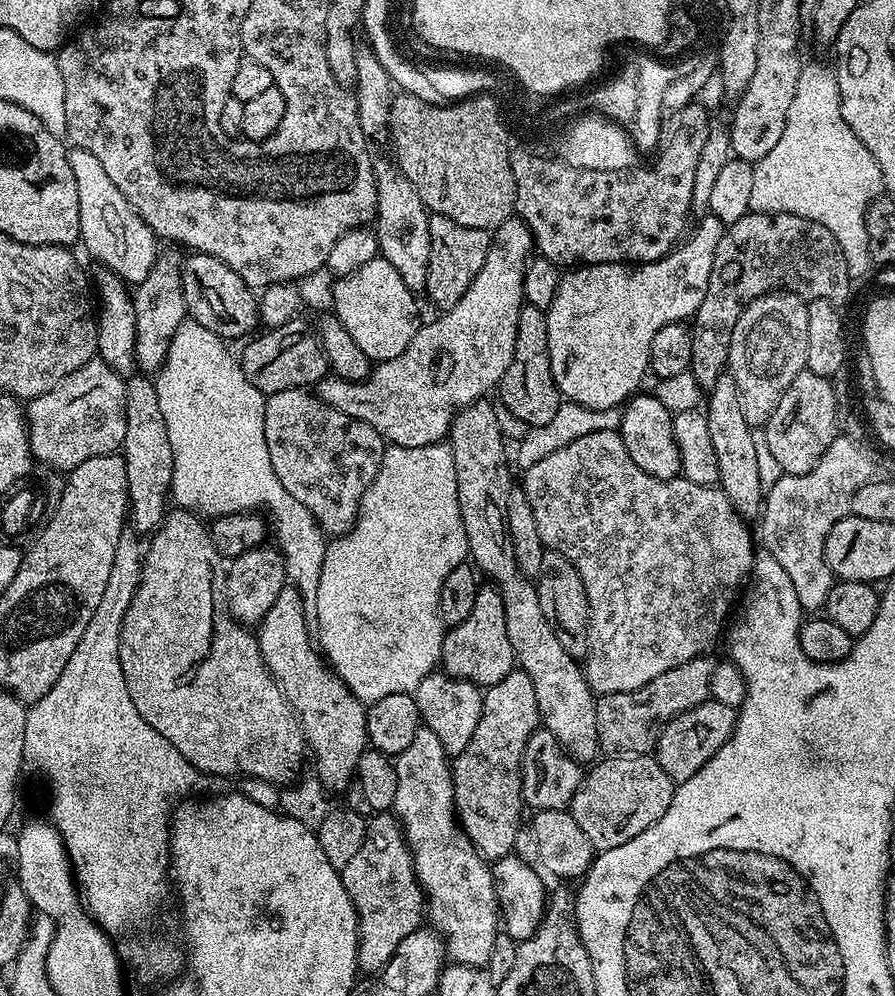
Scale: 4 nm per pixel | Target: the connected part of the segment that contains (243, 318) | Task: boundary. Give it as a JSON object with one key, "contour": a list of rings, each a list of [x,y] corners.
{"contour":[[[198,252],[189,257],[189,260],[187,257],[182,264],[182,286],[190,319],[198,322],[198,326],[206,326],[206,330],[214,330],[214,334],[221,336],[225,342],[233,342],[232,340],[238,339],[239,336],[251,337],[261,323],[257,293],[249,288],[246,282],[242,282],[240,275],[230,270],[230,266],[226,266],[226,262],[222,262],[217,256]]]}

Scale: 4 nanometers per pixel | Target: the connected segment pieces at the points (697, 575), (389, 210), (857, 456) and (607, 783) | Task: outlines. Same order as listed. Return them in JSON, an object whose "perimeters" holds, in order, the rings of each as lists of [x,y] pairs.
{"perimeters":[[[[619,431],[592,433],[578,438],[577,441],[570,442],[568,446],[542,458],[542,462],[523,469],[522,476],[524,476],[522,487],[526,498],[530,498],[530,506],[534,509],[534,518],[538,521],[538,534],[542,534],[545,549],[570,558],[574,570],[578,570],[578,574],[582,574],[582,582],[586,586],[590,618],[588,619],[588,650],[582,667],[584,676],[593,692],[605,696],[606,694],[638,690],[642,686],[646,686],[646,682],[654,682],[654,678],[658,678],[658,674],[666,674],[666,670],[674,670],[674,666],[682,666],[682,662],[690,662],[694,658],[711,653],[710,650],[715,646],[716,639],[719,636],[721,639],[722,633],[725,631],[726,621],[734,608],[734,601],[737,599],[742,585],[749,579],[754,561],[753,529],[752,532],[748,529],[749,521],[738,515],[730,498],[726,498],[726,494],[719,486],[695,484],[683,478],[663,480],[662,478],[654,478],[654,474],[646,474],[646,470],[642,470],[642,466],[637,466],[634,463],[634,458],[630,458]]],[[[377,155],[372,162],[376,175],[376,218],[374,231],[380,247],[379,255],[398,274],[402,274],[402,282],[414,294],[424,292],[426,286],[426,270],[430,270],[430,222],[429,211],[424,207],[422,198],[418,198],[418,190],[410,186],[395,159]]],[[[837,435],[826,454],[818,458],[814,470],[797,476],[782,475],[772,488],[767,489],[764,507],[758,517],[758,536],[764,539],[766,551],[778,558],[786,574],[790,574],[801,609],[820,610],[827,605],[834,577],[826,562],[824,543],[832,527],[851,513],[854,494],[873,479],[874,472],[859,446],[855,439]]],[[[612,754],[593,763],[581,779],[580,788],[570,805],[578,827],[586,834],[593,849],[605,852],[630,838],[638,838],[642,830],[650,830],[666,814],[676,792],[676,784],[662,770],[652,754]]]]}

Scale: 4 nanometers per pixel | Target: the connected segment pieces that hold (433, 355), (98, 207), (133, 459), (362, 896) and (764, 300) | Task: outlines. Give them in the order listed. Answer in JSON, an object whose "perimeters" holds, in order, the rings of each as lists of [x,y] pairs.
{"perimeters":[[[[513,218],[502,222],[502,226],[498,226],[491,233],[488,241],[488,249],[486,250],[486,262],[482,262],[482,270],[478,270],[478,278],[474,278],[474,282],[470,282],[470,290],[466,290],[466,294],[462,294],[462,298],[458,302],[458,306],[447,309],[437,320],[421,323],[420,328],[414,334],[414,338],[410,338],[410,346],[406,346],[406,350],[402,354],[398,354],[398,358],[390,358],[389,360],[381,360],[373,367],[369,376],[358,382],[350,382],[346,378],[338,378],[334,375],[323,376],[314,386],[314,394],[326,406],[330,406],[334,410],[342,410],[342,414],[350,414],[350,418],[358,418],[362,422],[366,422],[380,436],[383,436],[389,445],[397,444],[398,446],[430,446],[431,444],[439,444],[447,437],[450,426],[452,425],[452,417],[457,411],[465,408],[467,404],[474,404],[477,400],[487,397],[488,391],[495,389],[499,385],[500,379],[506,374],[506,370],[510,366],[510,362],[514,358],[514,342],[518,334],[518,318],[520,317],[521,308],[525,307],[524,299],[524,276],[528,272],[528,261],[534,256],[534,237],[530,229],[524,225],[523,220]]],[[[73,147],[68,153],[70,158],[70,170],[74,170],[74,182],[78,182],[78,214],[80,215],[80,240],[84,248],[96,260],[101,260],[103,267],[109,272],[121,276],[125,284],[135,286],[142,282],[142,278],[146,278],[146,274],[150,274],[150,270],[154,266],[158,255],[158,238],[150,230],[150,226],[146,224],[144,219],[136,213],[136,208],[130,206],[130,202],[126,202],[126,198],[122,194],[122,190],[118,190],[118,186],[114,186],[114,182],[110,182],[110,178],[106,178],[106,170],[102,170],[102,162],[98,162],[98,158],[94,158],[94,154],[90,154],[86,150]]],[[[147,375],[128,376],[126,394],[126,438],[122,455],[126,462],[126,486],[130,505],[130,524],[141,534],[151,534],[164,521],[170,504],[172,475],[174,474],[174,450],[170,450],[170,438],[166,434],[166,418],[158,407],[158,390]]],[[[391,811],[377,812],[371,817],[362,847],[344,868],[339,869],[339,873],[360,922],[356,959],[359,971],[375,974],[390,962],[402,938],[421,927],[426,916],[426,897],[416,877],[412,852],[404,841],[403,828]]],[[[768,292],[742,310],[734,326],[728,351],[728,368],[738,386],[742,414],[753,426],[768,423],[774,406],[786,394],[790,382],[808,367],[806,362],[806,314],[808,305],[792,292]]]]}

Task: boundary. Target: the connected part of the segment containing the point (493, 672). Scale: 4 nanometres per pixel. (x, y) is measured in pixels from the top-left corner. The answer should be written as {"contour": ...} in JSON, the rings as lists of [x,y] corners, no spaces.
{"contour":[[[481,586],[478,598],[474,598],[474,610],[470,610],[470,618],[461,624],[451,625],[445,631],[440,664],[448,675],[458,680],[469,680],[484,690],[502,682],[502,678],[514,670],[516,655],[510,646],[510,637],[506,634],[502,594],[495,586]]]}

